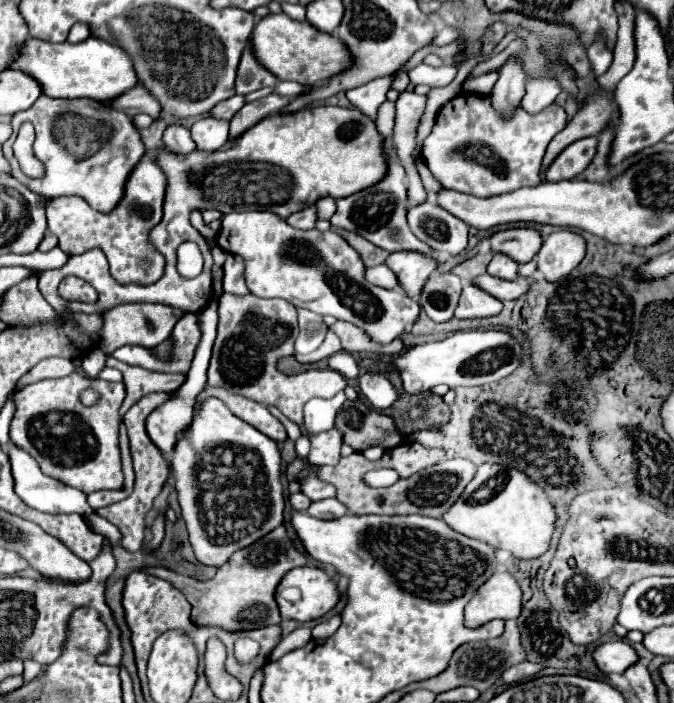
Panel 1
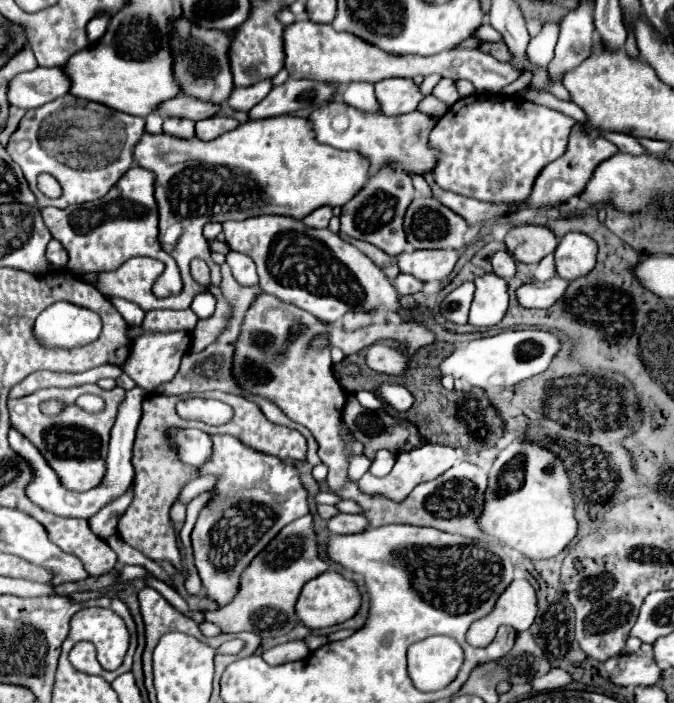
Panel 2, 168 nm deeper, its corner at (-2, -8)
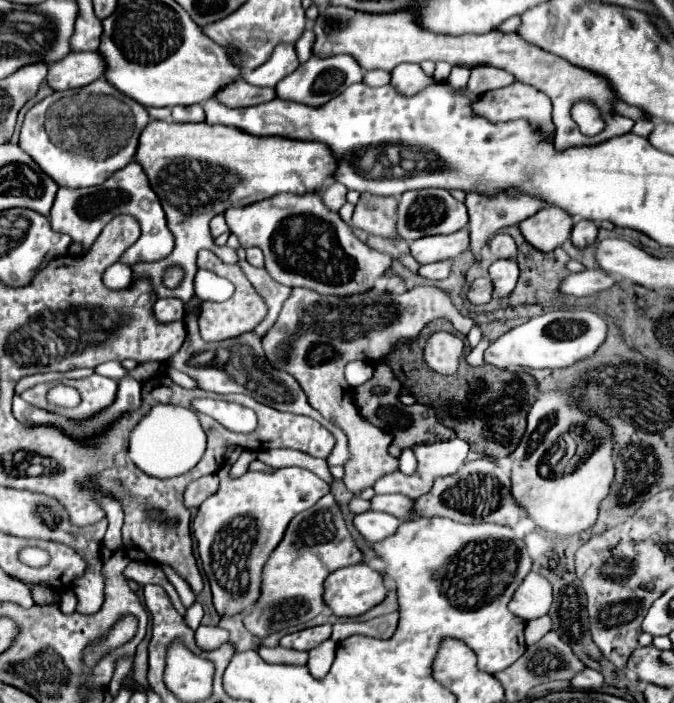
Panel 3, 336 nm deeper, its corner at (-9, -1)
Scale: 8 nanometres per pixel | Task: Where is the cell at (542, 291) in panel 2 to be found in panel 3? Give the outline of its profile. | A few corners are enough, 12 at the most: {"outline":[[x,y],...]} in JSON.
{"outline":[[587,269],[563,279],[565,295],[595,295],[615,285],[609,273]]}

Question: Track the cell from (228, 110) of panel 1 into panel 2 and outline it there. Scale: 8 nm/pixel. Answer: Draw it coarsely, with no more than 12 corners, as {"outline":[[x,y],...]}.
{"outline":[[270,80],[234,88],[228,106],[250,112],[270,90]]}

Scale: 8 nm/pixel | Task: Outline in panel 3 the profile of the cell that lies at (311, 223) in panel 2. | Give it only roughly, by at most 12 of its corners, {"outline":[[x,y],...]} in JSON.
{"outline":[[331,183],[323,191],[329,209],[339,211],[345,205],[347,187]]}

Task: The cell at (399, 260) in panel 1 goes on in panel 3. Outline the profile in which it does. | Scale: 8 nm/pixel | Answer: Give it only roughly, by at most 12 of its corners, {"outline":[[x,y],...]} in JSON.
{"outline":[[467,229],[411,241],[421,265],[457,259],[469,249]]}

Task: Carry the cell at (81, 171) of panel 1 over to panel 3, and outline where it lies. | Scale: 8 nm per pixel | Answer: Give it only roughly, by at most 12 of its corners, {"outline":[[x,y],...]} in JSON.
{"outline":[[99,79],[25,115],[19,147],[59,187],[133,161],[147,109]]}

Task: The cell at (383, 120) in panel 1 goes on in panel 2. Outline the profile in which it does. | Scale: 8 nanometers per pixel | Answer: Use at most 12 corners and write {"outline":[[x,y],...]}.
{"outline":[[380,168],[342,206],[340,232],[386,254],[408,250],[414,186]]}

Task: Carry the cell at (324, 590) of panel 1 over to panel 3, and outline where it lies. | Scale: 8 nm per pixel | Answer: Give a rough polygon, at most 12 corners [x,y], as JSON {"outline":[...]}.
{"outline":[[367,563],[325,581],[325,605],[359,617],[385,597],[383,575]]}

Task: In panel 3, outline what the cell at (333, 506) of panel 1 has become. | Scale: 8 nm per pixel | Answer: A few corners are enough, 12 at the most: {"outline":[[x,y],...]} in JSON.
{"outline":[[389,513],[355,515],[355,527],[369,541],[383,541],[401,521]]}

